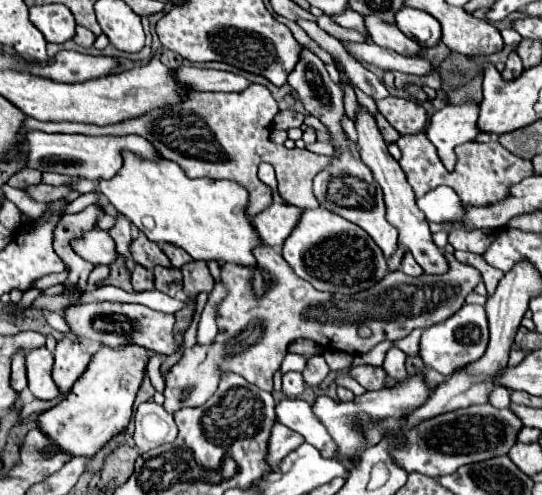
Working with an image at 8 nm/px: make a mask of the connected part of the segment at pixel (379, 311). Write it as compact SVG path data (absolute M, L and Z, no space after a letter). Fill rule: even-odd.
M258 246L254 250L256 266L238 266L238 264L224 264L222 266L222 284L228 290L226 298L216 306L216 322L218 322L218 336L214 338L212 346L194 346L182 354L182 358L172 366L170 374L166 376L166 402L164 408L174 414L176 410L184 406L202 406L218 388L218 366L224 370L232 370L244 378L248 378L250 384L256 384L258 388L272 392L272 376L280 368L284 356L288 354L288 346L298 338L314 340L318 346L326 350L342 350L350 354L366 354L382 340L400 340L408 336L414 328L428 328L432 324L438 324L446 318L450 318L458 308L462 308L464 298L476 288L476 284L482 280L478 270L474 266L462 264L452 254L452 268L442 276L424 276L424 286L404 286L404 272L388 272L376 286L358 292L354 296L342 296L342 294L328 294L318 292L310 282L298 278L294 270L290 270L290 264L274 252L270 246ZM366 324L372 330L372 336L362 338L358 334L358 328Z

